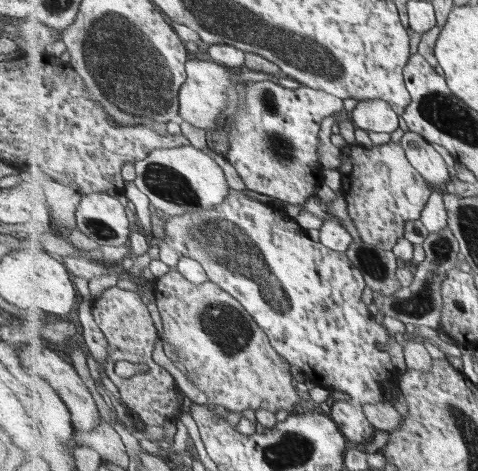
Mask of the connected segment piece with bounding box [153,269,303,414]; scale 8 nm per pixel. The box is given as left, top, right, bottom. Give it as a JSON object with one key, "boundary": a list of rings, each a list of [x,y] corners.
{"boundary":[[[172,269],[165,276],[161,276],[154,282],[153,294],[156,300],[156,306],[159,310],[163,324],[163,338],[167,342],[171,343],[171,346],[179,348],[177,354],[179,354],[179,362],[183,366],[183,371],[185,376],[187,376],[189,382],[194,384],[205,396],[207,396],[207,405],[212,408],[218,408],[222,411],[229,412],[243,412],[243,410],[256,410],[267,409],[271,412],[279,412],[279,410],[287,410],[291,414],[294,414],[298,407],[301,407],[301,396],[297,394],[297,388],[293,386],[293,374],[291,374],[291,364],[281,356],[275,348],[273,348],[272,343],[269,341],[269,336],[260,328],[260,325],[253,319],[251,313],[241,304],[240,300],[237,300],[230,292],[227,292],[224,288],[221,288],[221,285],[218,285],[216,282],[211,280],[205,281],[203,284],[195,284],[193,281],[187,280],[183,274],[178,270]]]}

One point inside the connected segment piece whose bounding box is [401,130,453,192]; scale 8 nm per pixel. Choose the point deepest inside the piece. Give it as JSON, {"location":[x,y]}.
{"location":[423,156]}

